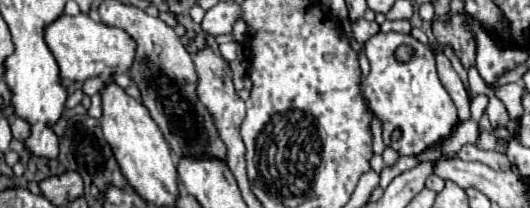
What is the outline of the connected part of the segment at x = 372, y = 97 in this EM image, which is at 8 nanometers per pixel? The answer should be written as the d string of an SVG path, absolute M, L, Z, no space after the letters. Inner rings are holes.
M379 32L379 34L383 36L375 34L365 42L365 56L371 64L371 72L361 82L363 94L369 100L371 110L383 122L385 146L393 148L403 156L417 156L425 148L441 144L453 132L453 128L459 122L457 108L447 90L443 88L443 84L439 82L433 52L425 44L415 40L411 34L397 34L397 32L389 34ZM401 44L407 44L415 50L415 58L411 60L411 64L399 64L395 60L393 52ZM395 130L401 132L399 140L391 138Z

